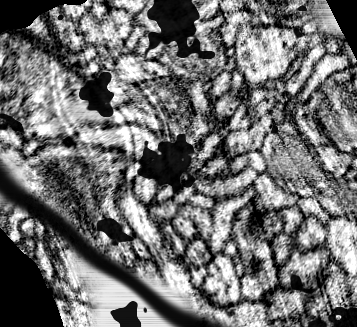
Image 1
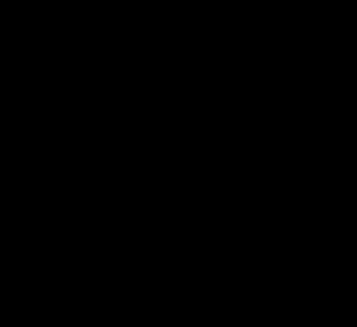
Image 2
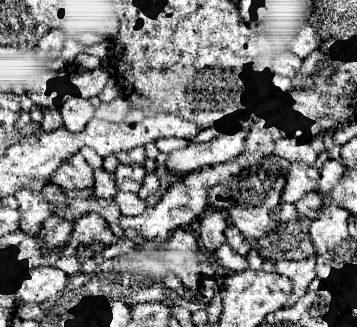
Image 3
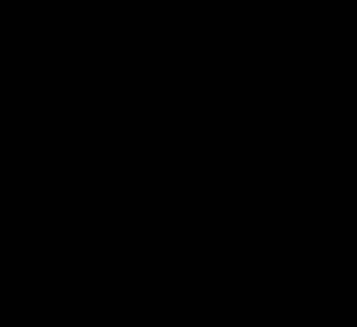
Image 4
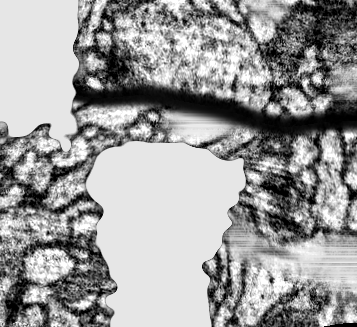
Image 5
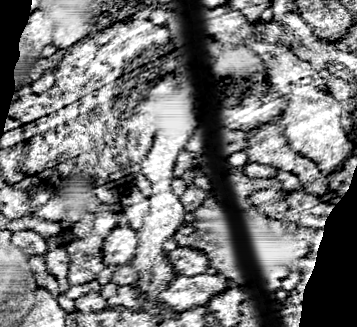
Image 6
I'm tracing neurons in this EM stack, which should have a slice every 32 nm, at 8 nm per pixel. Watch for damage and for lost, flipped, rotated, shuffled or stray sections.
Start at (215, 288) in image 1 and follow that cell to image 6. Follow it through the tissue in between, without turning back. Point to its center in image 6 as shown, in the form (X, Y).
(192, 261)

